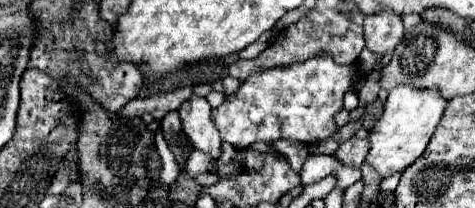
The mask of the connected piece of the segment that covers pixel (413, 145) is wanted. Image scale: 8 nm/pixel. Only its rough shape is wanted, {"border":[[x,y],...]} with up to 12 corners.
{"border":[[391,90],[365,162],[381,180],[425,152],[447,100]]}

